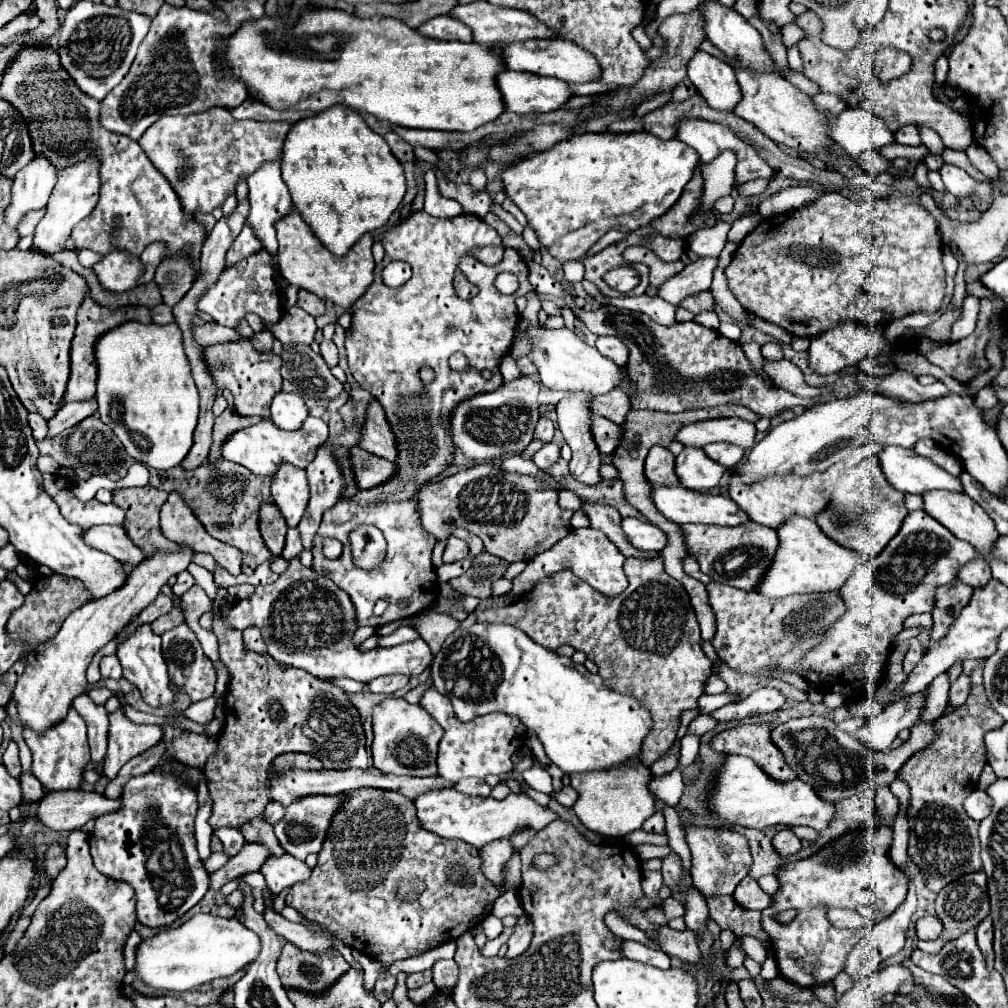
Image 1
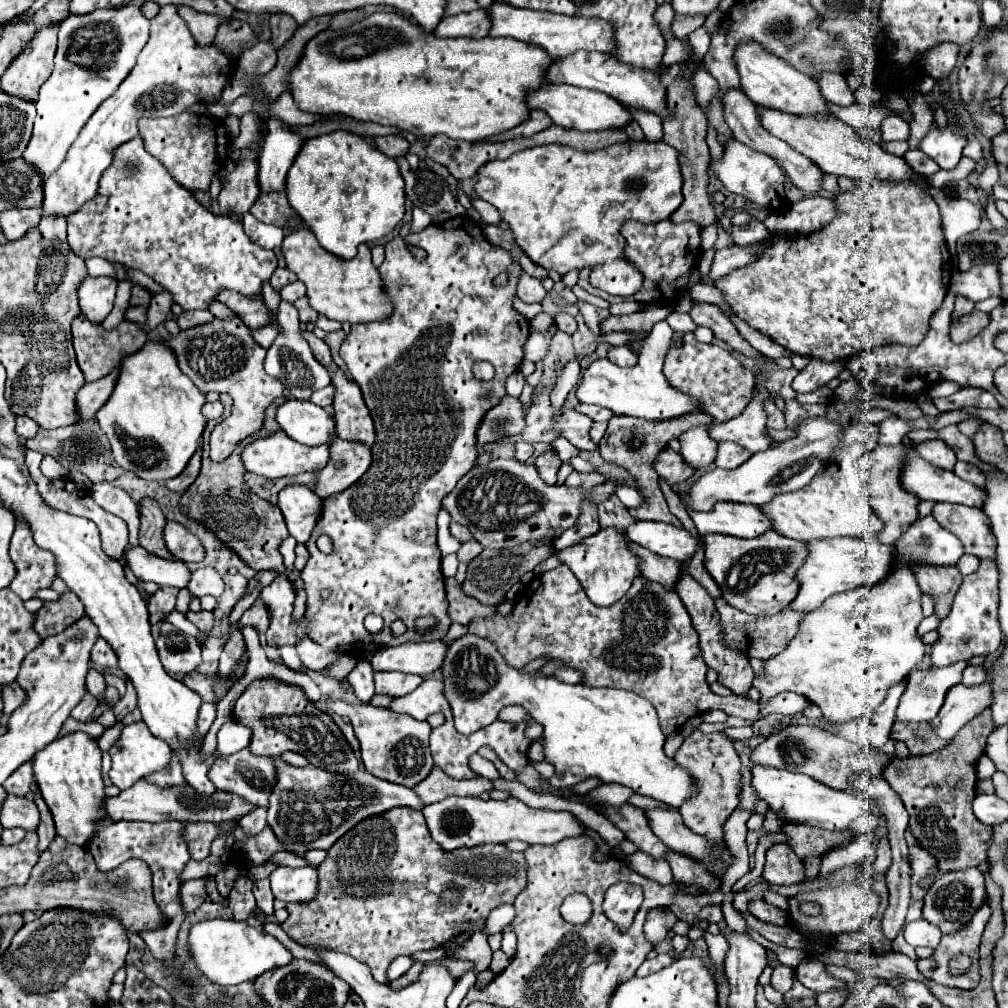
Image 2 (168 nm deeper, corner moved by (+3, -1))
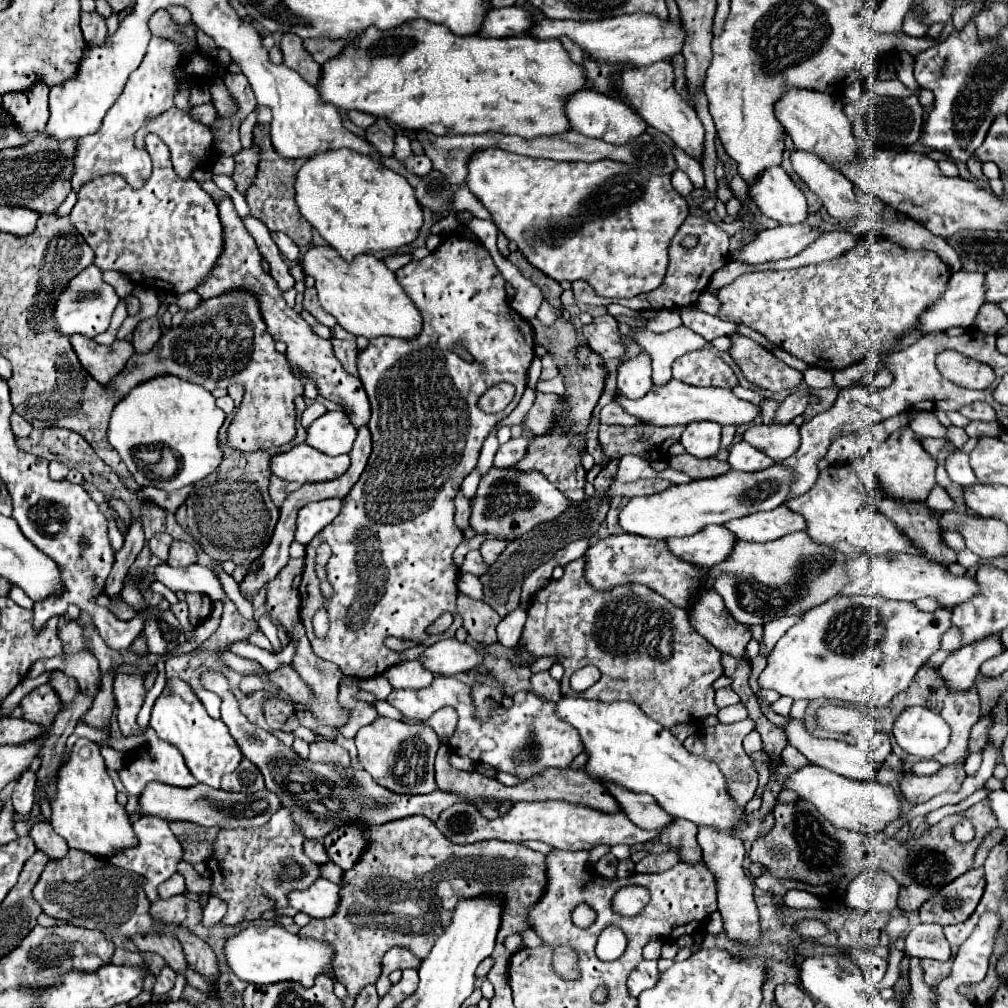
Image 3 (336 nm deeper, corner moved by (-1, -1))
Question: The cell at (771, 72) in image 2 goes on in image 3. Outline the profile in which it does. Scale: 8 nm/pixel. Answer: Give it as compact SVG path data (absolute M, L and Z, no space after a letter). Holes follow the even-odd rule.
M790 87L780 99L774 103L774 115L790 133L796 149L818 153L822 161L852 161L858 159L858 143L852 133L852 123L844 115L844 107L838 99L822 93Z

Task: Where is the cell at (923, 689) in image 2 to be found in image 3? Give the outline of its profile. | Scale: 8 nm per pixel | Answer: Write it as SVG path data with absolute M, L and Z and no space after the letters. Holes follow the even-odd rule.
M994 635L994 639L982 639L982 643L972 643L970 647L960 647L938 667L938 677L950 691L966 691L974 685L974 677L978 675L978 667L998 655L998 651L1004 651L1000 637Z

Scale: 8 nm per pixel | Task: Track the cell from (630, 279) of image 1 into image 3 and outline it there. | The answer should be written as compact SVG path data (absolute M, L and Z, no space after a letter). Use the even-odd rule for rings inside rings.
M490 149L478 151L470 159L466 183L492 213L496 227L518 243L518 249L534 267L556 281L584 279L600 297L636 297L656 289L666 273L666 249L690 213L686 199L672 187L670 175L652 175L612 159L594 163L554 161Z

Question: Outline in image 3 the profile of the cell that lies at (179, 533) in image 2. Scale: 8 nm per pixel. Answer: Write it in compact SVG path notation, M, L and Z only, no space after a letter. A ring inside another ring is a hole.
M174 541L172 543L170 557L168 557L168 563L172 567L186 567L186 565L192 565L196 561L198 561L198 553L192 547L192 543L186 543L186 541Z

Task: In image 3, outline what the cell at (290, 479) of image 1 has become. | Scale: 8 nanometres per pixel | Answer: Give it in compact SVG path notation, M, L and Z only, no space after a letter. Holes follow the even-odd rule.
M324 499L324 501L306 503L298 511L294 539L302 545L308 545L328 523L334 521L334 517L340 513L340 507L342 507L340 499Z

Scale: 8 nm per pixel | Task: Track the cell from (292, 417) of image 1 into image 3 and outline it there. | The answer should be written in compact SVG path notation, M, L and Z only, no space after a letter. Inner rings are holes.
M328 411L306 429L306 443L326 455L348 453L356 439L356 429L344 411Z

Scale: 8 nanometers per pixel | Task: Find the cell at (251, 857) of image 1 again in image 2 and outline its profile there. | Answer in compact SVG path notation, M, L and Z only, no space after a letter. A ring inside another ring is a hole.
M192 879L182 883L182 907L186 907L186 911L194 911L198 909L204 901L206 901L206 879Z

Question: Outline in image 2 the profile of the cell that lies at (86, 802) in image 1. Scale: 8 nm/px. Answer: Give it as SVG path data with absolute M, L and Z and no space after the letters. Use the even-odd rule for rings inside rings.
M140 779L138 783L134 783L130 789L122 791L118 797L108 797L106 799L108 819L114 819L114 821L128 819L128 821L162 823L162 821L178 819L178 821L186 821L186 823L188 821L226 823L226 819L238 819L240 821L252 809L256 809L252 803L248 803L246 799L242 799L242 797L238 797L234 793L214 791L214 795L198 795L194 791L194 787L190 787L188 783L178 785L178 787L158 787L158 785L148 783L144 779Z

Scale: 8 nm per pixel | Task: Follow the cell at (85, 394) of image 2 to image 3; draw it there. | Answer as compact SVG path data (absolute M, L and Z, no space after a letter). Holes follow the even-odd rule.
M232 291L232 293L220 295L220 297L202 301L200 307L196 307L194 311L190 311L186 315L182 325L166 331L148 353L132 355L130 361L126 363L126 367L108 385L104 385L104 389L108 393L126 395L138 383L152 379L154 375L164 375L164 373L180 375L182 379L186 379L190 383L198 383L198 385L206 387L208 391L214 391L216 387L228 387L232 383L244 385L244 399L242 399L240 411L236 413L236 417L232 419L232 423L228 427L228 447L234 451L256 451L256 449L280 447L282 443L288 443L296 435L294 397L302 395L304 387L290 373L286 355L280 355L274 349L274 339L266 331L266 325L262 323L262 317L258 315L258 303L250 293Z

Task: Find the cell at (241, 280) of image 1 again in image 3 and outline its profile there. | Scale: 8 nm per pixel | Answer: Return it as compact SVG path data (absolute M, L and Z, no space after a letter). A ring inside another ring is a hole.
M148 133L144 147L154 163L154 173L146 181L146 185L140 191L134 191L120 175L104 175L100 179L94 179L94 183L88 183L82 191L78 191L78 201L70 213L70 221L74 229L84 237L84 241L92 247L96 255L94 263L100 269L126 273L134 283L152 287L156 291L174 291L176 295L196 291L196 287L200 287L212 273L224 249L224 231L218 217L218 207L194 179L184 181L176 177L170 163L170 151L158 135Z

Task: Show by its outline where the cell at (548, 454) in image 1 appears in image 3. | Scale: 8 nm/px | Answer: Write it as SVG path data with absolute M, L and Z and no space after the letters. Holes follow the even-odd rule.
M524 437L510 439L506 445L500 445L500 449L496 451L494 465L496 467L512 467L526 457L526 449L528 449L528 441Z

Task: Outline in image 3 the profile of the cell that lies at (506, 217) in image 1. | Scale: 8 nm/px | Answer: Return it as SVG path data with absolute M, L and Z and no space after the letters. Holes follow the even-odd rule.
M458 191L454 197L452 197L452 211L458 213L458 211L470 211L474 217L478 219L492 219L490 211L482 205L482 201L472 195L470 191Z

